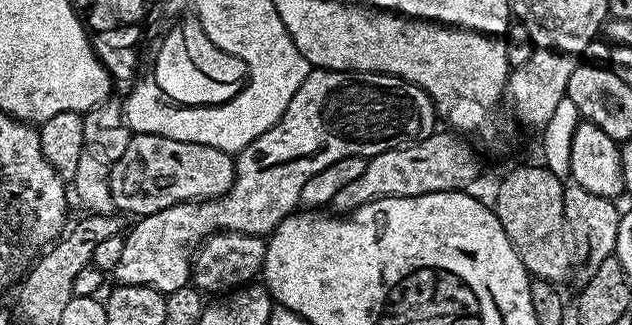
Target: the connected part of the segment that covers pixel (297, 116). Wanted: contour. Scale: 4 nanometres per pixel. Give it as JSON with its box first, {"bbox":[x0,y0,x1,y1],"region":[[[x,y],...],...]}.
{"bbox":[112,70,439,293],"region":[[[310,70],[299,85],[295,97],[267,133],[260,135],[251,145],[236,152],[237,172],[231,189],[219,199],[202,199],[200,202],[176,203],[154,215],[143,215],[137,223],[128,228],[123,245],[121,263],[115,265],[112,278],[121,285],[143,285],[156,291],[168,293],[178,291],[191,283],[191,256],[195,248],[204,243],[210,235],[222,231],[235,231],[239,235],[268,237],[289,215],[294,214],[301,198],[303,185],[311,181],[315,173],[323,173],[327,165],[343,161],[343,157],[359,155],[372,157],[389,150],[390,147],[408,145],[418,139],[427,139],[434,134],[433,122],[439,116],[433,100],[422,87],[404,81],[385,81],[380,71],[327,71]]]}

